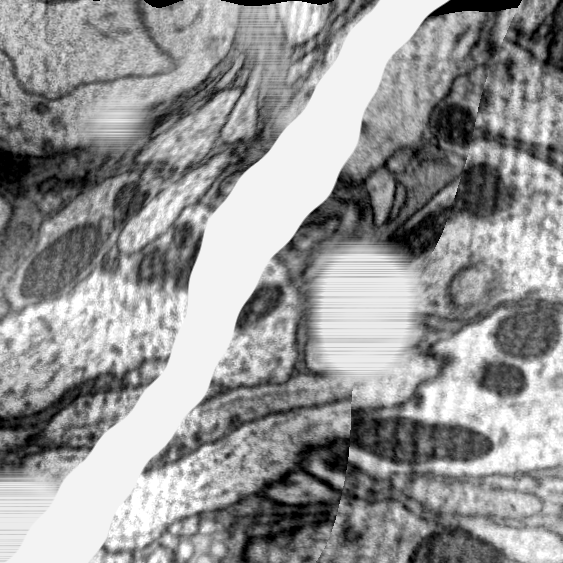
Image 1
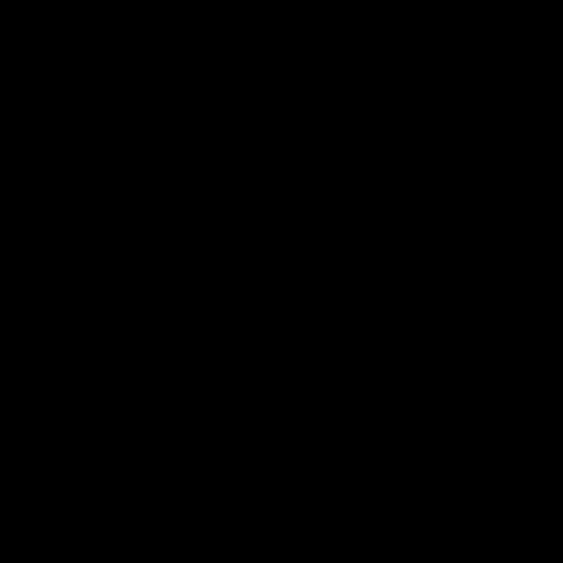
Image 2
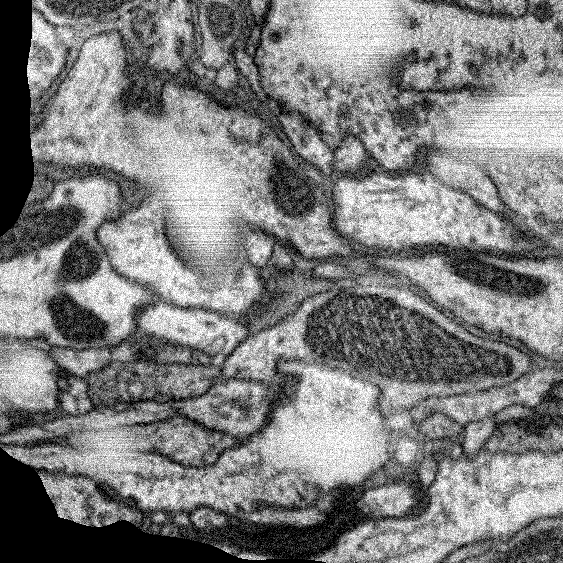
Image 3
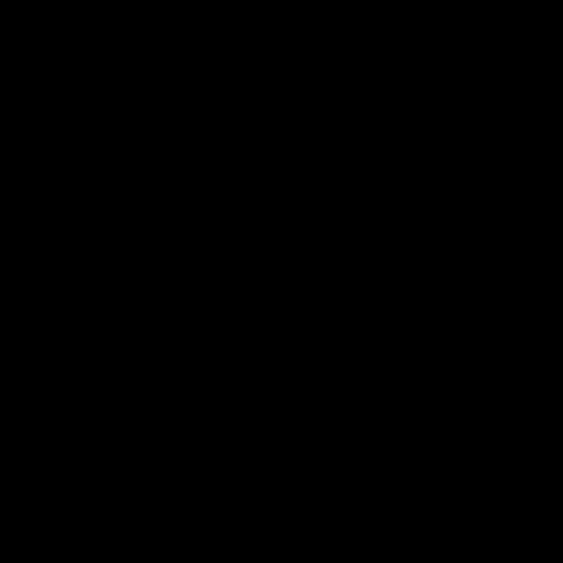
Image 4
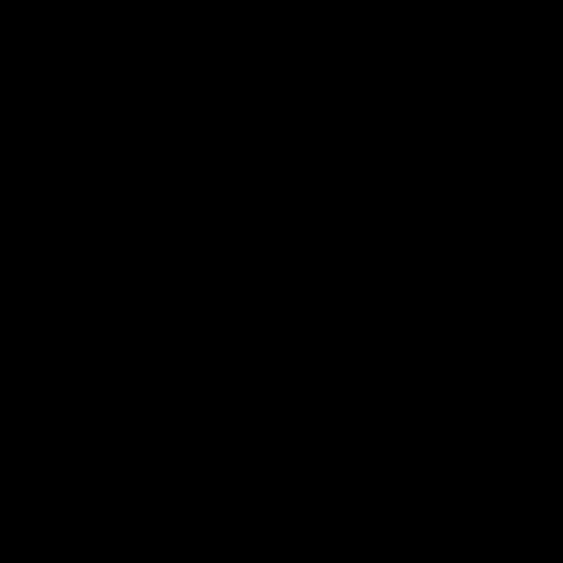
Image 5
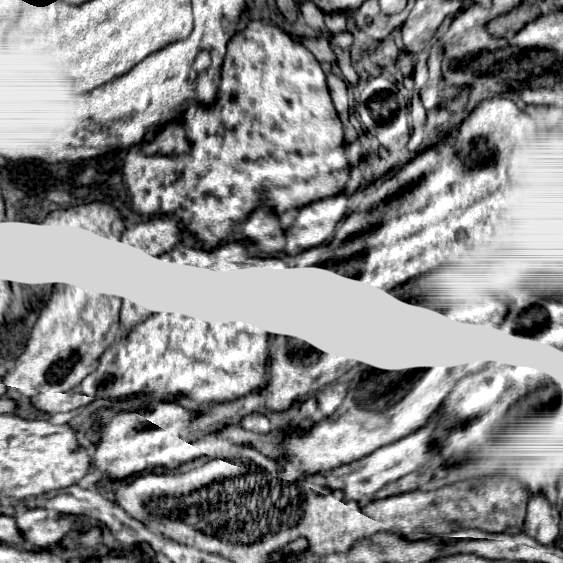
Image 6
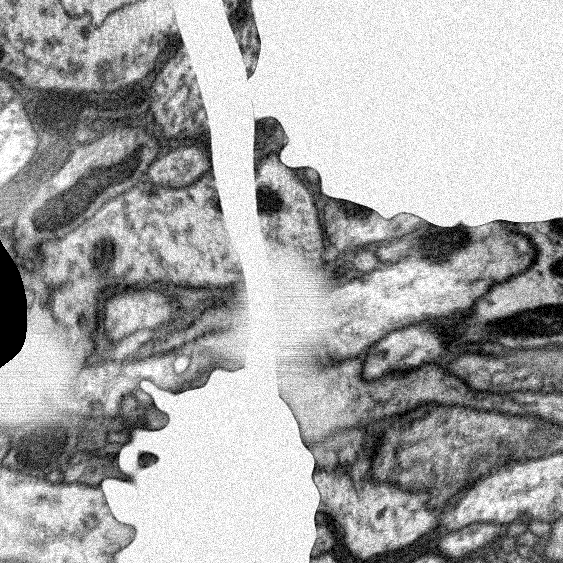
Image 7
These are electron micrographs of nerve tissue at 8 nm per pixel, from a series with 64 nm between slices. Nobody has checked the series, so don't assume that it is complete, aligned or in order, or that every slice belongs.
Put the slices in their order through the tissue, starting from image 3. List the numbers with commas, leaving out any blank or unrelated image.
3, 6, 7, 1

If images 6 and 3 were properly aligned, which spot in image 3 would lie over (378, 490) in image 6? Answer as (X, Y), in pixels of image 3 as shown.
(208, 356)

